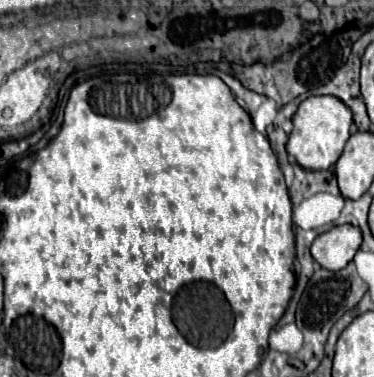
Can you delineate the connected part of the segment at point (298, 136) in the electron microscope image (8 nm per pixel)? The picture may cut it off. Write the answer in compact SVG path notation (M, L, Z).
M310 96L298 106L298 112L294 114L292 122L294 128L286 144L288 154L294 156L294 160L306 170L328 170L330 166L334 166L344 150L344 144L350 138L350 108L336 96Z

